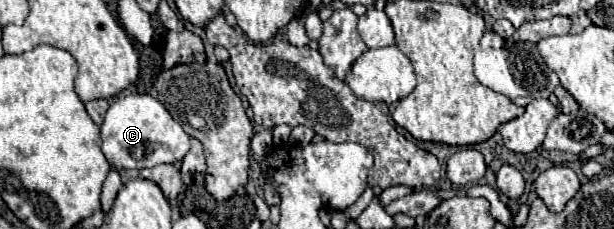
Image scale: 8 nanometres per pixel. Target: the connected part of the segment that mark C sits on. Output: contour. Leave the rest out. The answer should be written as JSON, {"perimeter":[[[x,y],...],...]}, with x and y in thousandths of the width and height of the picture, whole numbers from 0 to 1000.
{"perimeter":[[[207,415],[191,424],[164,546],[168,677],[178,721],[194,738],[236,738],[262,712],[288,712],[308,659],[308,590],[275,502],[275,485],[246,415]]]}

